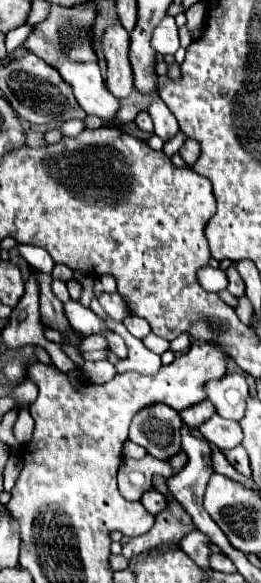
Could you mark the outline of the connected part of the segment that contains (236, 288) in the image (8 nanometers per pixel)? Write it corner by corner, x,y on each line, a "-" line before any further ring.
231,265
231,267
229,267
225,273
227,273
227,279
229,279
227,291
229,291
231,295
235,295
235,297
241,297
241,295
245,293
245,283
243,283
243,279
239,277
237,269

